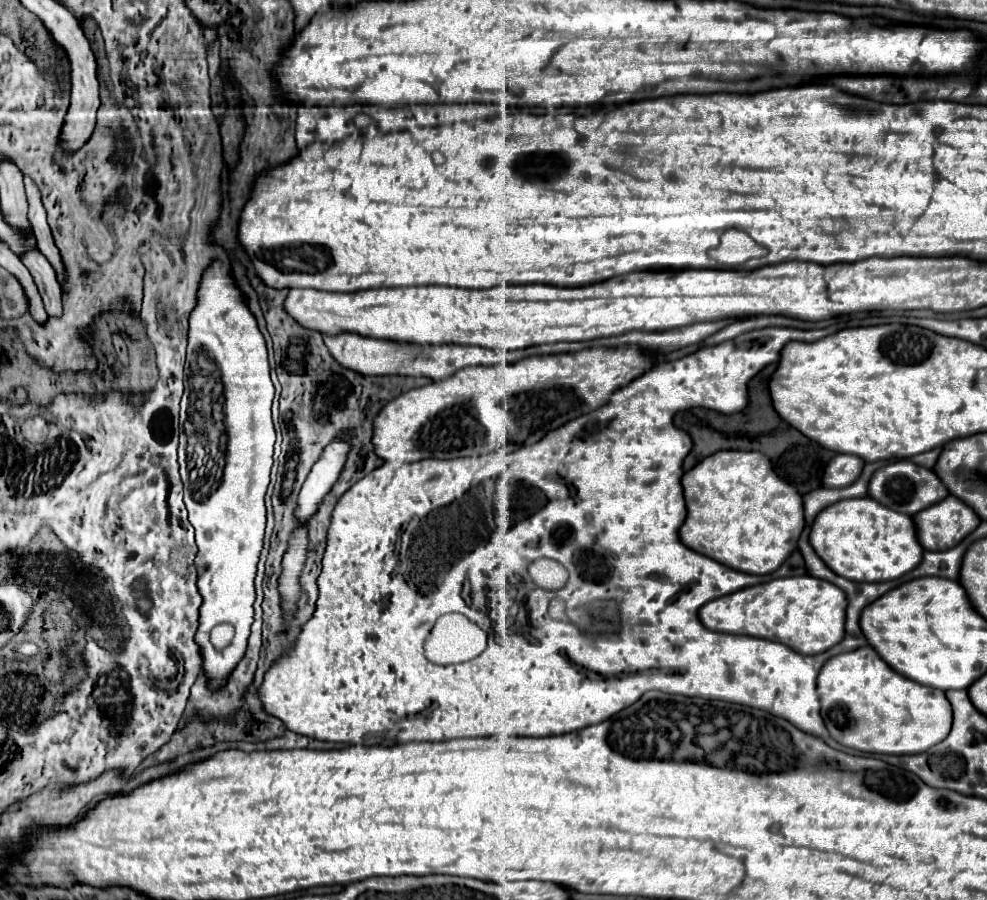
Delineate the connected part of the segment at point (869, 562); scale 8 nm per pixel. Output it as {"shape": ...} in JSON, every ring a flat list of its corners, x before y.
{"shape":[[871,497,843,499,825,507,817,513,811,525,809,543,833,573,857,583,899,579,913,571,923,559,923,547,917,541,913,519,873,501]]}

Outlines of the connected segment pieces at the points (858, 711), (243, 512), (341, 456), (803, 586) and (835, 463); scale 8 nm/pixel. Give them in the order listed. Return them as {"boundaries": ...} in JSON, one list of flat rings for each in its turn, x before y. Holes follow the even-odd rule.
{"boundaries":[[[869,645,831,657,819,671,817,693,821,703,821,717,829,729,829,735,837,743,857,751,885,753,885,755,923,753,925,749,933,747,937,741,943,741,951,729,953,711,945,693,941,689,921,685,917,681,911,681,895,673]],[[213,263,203,279,197,293,197,307,189,319,189,347,185,363,185,393,181,401,181,439,179,439,179,465,181,479,185,485,185,505,189,521,195,527,197,539,197,587,203,595,199,631,195,641,201,647,203,669,209,677,211,687,225,685,229,673,243,659,249,639,249,627,253,623,253,601,255,601,255,571,259,553,263,549,265,533,265,491,269,485,269,473,273,465,273,443,275,429,271,421,273,383,269,377,269,361,265,339,257,327,255,317,243,303,243,295,237,283,229,277,229,269,223,263],[229,623,235,627,235,637,225,649,215,649,209,641,209,633,215,625]],[[347,435,337,437,333,443,329,443,325,447,325,453,313,465,313,469,301,489,301,495,299,495,299,507,297,507,295,515,301,517,301,521,307,521,317,511,319,503,323,501,323,497,329,493,329,489,337,481,341,467,345,465,347,453,349,453]],[[799,575,773,579,713,599,699,609,699,621,709,631,761,637,783,643,803,655,817,655,843,639,845,607,845,593,837,585,811,575]],[[835,455,823,471,823,487,847,487,863,469,863,461,855,455]]]}

